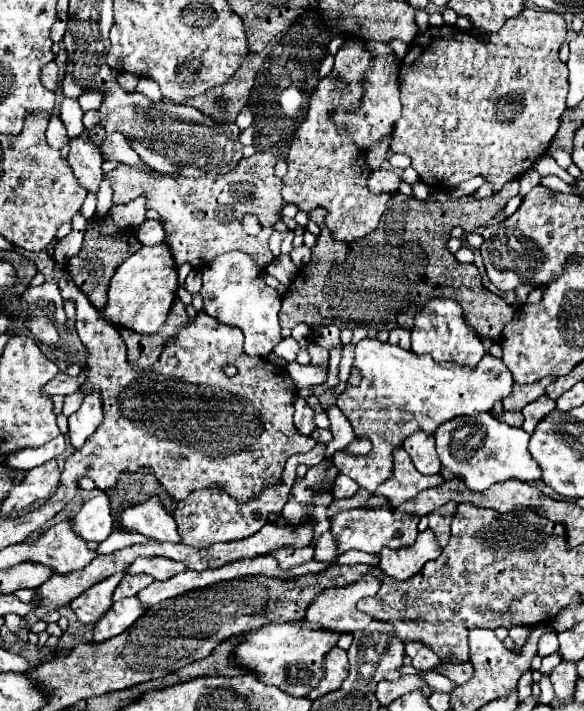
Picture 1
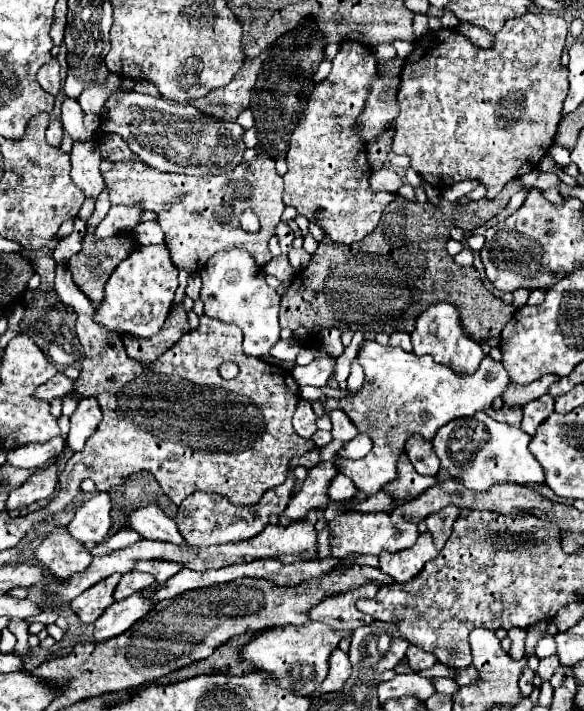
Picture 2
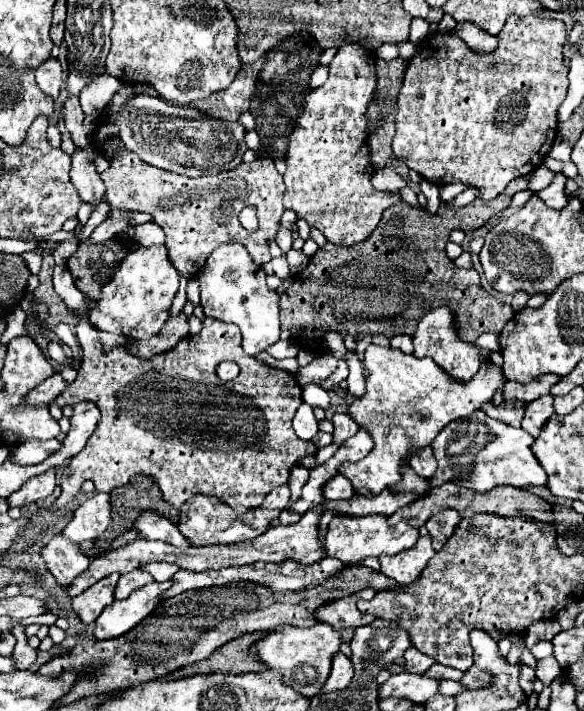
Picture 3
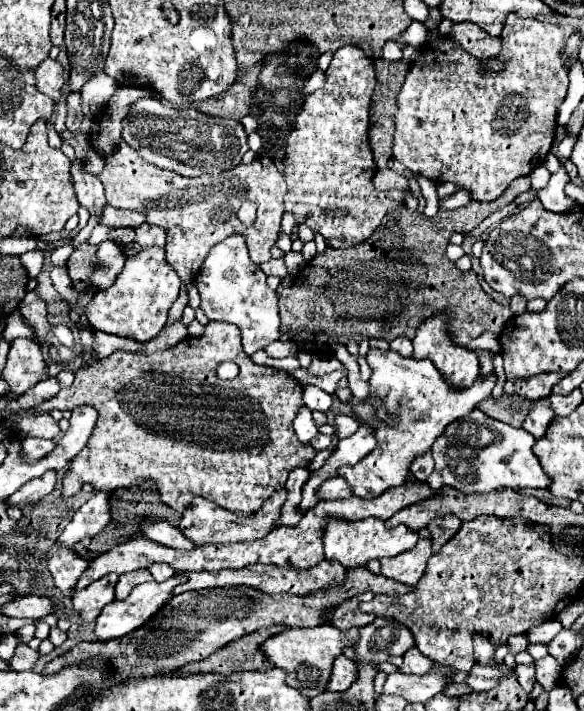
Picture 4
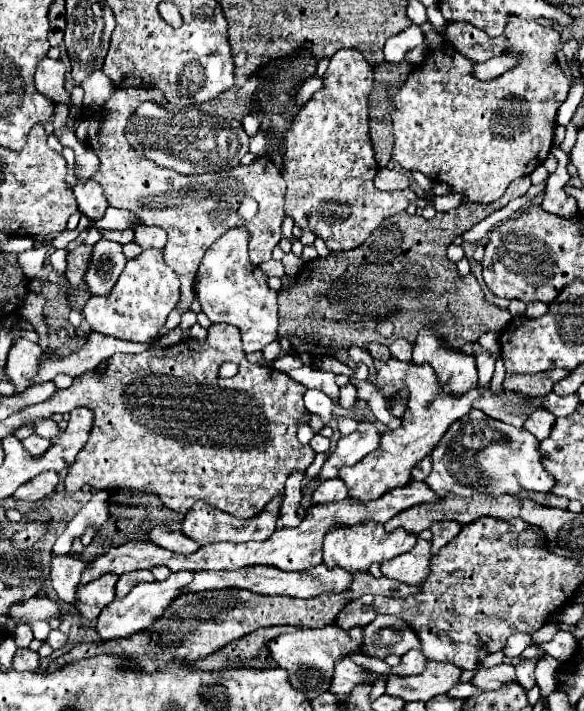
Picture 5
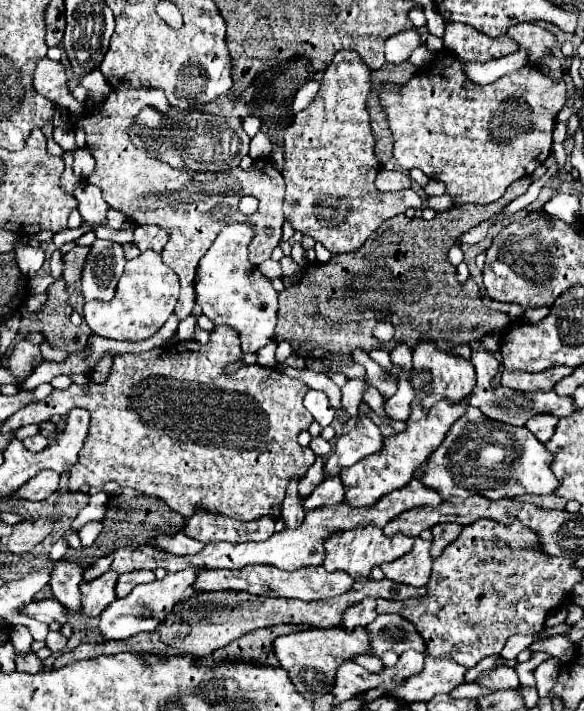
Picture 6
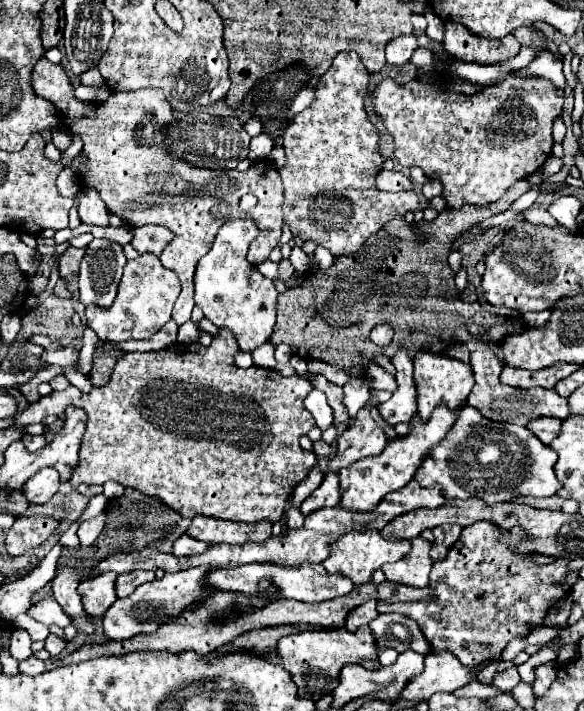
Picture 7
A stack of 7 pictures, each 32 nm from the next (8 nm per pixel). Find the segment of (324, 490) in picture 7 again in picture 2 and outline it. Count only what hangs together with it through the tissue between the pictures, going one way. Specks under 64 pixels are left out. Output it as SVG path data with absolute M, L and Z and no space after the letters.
M338 474L330 486L328 486L328 498L332 502L338 502L338 500L350 500L352 496L356 494L356 486L352 484L352 480L348 480L348 476L344 474Z

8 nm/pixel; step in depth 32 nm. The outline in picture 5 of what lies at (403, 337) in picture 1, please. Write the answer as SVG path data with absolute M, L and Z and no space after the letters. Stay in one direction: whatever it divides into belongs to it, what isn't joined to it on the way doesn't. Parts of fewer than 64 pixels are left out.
M398 338L390 346L390 356L396 356L396 360L412 360L412 344Z

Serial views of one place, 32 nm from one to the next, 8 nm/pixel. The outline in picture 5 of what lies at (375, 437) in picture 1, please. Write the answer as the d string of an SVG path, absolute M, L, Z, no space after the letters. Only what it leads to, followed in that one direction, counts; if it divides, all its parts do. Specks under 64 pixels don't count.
M390 358L388 364L384 364L380 360L374 360L374 362L378 366L378 384L394 384L398 390L406 384L406 388L410 390L410 400L408 400L408 412L402 418L400 430L382 434L380 448L376 452L368 454L364 460L360 460L354 466L340 468L338 476L348 486L348 498L358 500L358 502L376 500L376 498L384 496L386 492L408 484L412 478L412 468L420 460L424 460L424 456L428 456L432 452L432 448L436 448L436 444L442 440L442 436L450 428L450 424L462 416L466 416L468 410L472 408L472 400L484 392L484 388L476 386L468 394L454 398L454 396L440 392L436 374L428 364L416 366L416 364L398 362L394 358Z

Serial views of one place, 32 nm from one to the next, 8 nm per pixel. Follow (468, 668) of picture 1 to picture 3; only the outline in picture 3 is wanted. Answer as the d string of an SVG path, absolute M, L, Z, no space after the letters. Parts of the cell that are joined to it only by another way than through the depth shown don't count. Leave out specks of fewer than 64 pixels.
M472 666L464 678L462 678L462 684L468 686L468 688L486 688L492 684L492 674L488 670L482 670L478 666Z

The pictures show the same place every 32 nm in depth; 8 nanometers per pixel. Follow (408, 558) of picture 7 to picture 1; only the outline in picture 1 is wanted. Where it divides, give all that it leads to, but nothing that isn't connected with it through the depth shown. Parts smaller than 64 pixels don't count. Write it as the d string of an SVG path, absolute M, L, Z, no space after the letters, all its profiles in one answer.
M426 530L418 534L418 540L410 548L400 548L400 550L384 548L380 552L380 570L394 580L408 580L414 574L418 574L426 562L440 556L440 552L442 550L434 534Z

